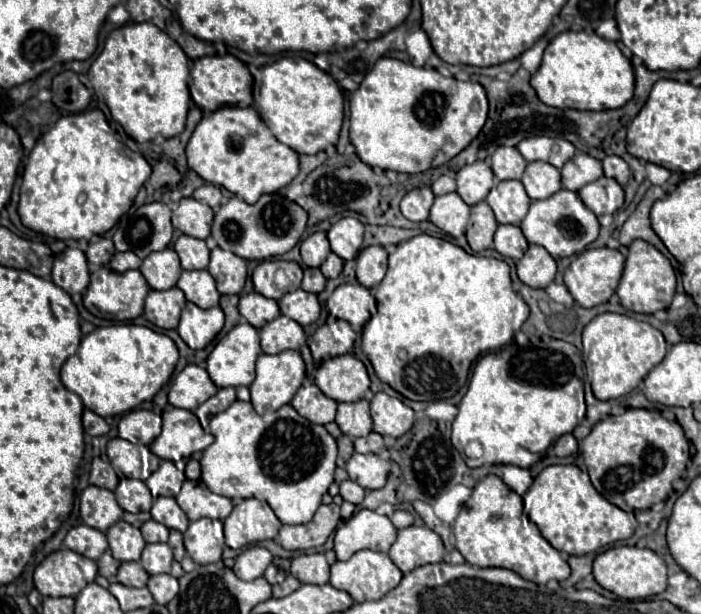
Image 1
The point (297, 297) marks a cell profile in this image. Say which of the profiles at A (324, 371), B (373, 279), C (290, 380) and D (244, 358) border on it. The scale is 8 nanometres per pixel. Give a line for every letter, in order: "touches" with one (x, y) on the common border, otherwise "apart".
A: apart
B: apart
C: apart
D: apart

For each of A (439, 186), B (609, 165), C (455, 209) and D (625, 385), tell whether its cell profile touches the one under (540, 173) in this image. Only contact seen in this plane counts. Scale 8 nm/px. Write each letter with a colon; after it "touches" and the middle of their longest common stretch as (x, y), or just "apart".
A: apart
B: apart
C: apart
D: apart

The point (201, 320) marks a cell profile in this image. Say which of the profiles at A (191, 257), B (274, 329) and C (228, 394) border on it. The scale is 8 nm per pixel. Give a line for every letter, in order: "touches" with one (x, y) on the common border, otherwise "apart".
A: apart
B: apart
C: apart

